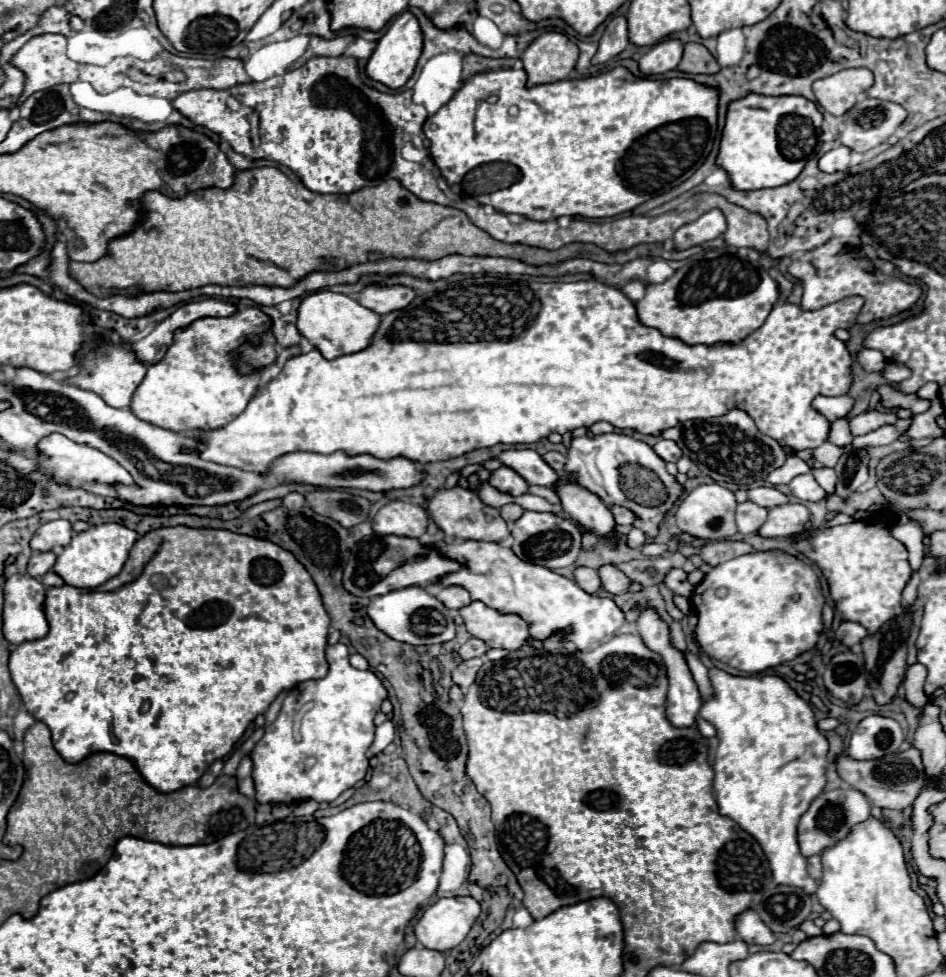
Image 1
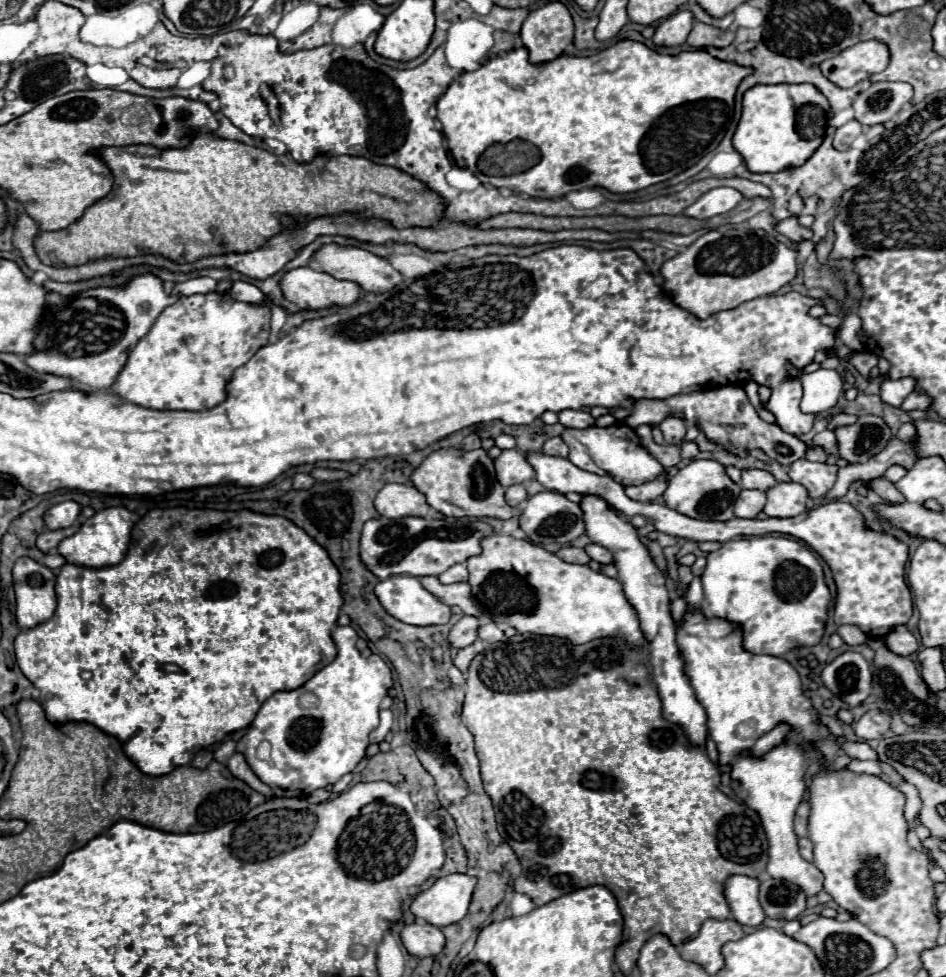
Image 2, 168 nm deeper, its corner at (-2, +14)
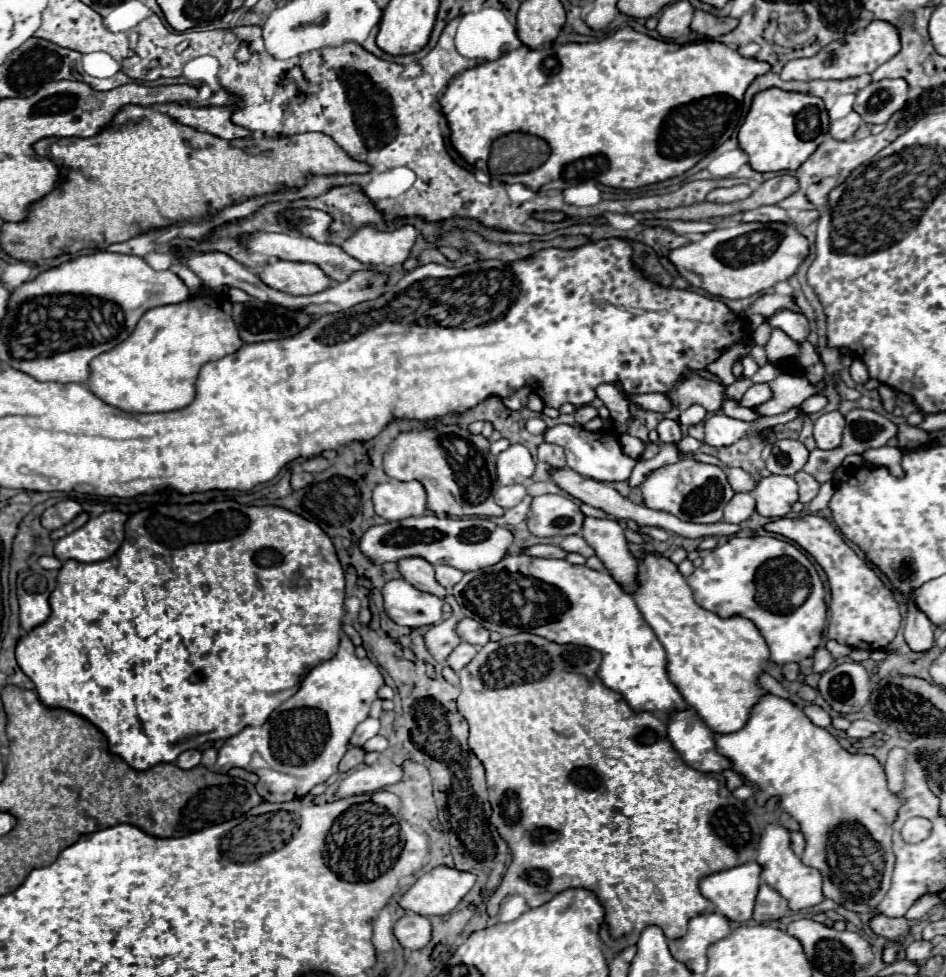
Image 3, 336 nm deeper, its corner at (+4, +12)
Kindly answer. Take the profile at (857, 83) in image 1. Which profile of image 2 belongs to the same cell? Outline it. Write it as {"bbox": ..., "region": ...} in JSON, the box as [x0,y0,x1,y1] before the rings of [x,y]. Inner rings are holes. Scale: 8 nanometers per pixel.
{"bbox":[823,40,889,88],"region":[[[865,40],[823,62],[823,74],[841,88],[851,88],[889,66],[889,48],[881,40]]]}

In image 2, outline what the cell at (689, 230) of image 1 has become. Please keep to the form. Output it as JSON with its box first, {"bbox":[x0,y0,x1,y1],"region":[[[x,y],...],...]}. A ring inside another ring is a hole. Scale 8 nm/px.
{"bbox":[685,188,743,218],"region":[[[713,188],[703,194],[695,204],[691,204],[685,214],[693,218],[711,218],[717,214],[725,214],[735,208],[743,200],[743,194],[735,188]]]}

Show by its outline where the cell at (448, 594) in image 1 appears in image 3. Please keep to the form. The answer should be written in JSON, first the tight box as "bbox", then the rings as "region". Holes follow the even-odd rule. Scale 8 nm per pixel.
{"bbox":[435,566,463,590],"region":[[[435,566],[435,578],[441,586],[445,586],[447,590],[451,590],[461,578],[463,578],[463,572],[453,568],[453,566]]]}

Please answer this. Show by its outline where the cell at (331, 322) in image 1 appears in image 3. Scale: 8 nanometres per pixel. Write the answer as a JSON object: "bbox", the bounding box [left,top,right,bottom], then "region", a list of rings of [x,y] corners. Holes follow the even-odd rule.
{"bbox":[261,260,331,296],"region":[[[277,260],[273,264],[265,264],[261,272],[261,280],[275,290],[287,292],[291,296],[307,296],[327,290],[331,286],[331,278],[313,264],[303,262],[285,262]]]}

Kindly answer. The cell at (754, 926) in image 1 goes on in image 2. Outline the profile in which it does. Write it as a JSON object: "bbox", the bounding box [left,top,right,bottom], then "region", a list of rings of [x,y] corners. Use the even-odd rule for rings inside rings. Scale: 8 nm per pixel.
{"bbox":[723,874,765,926],"region":[[[743,874],[729,876],[723,884],[723,894],[733,912],[733,918],[745,926],[761,926],[765,912],[759,904],[759,880]]]}

